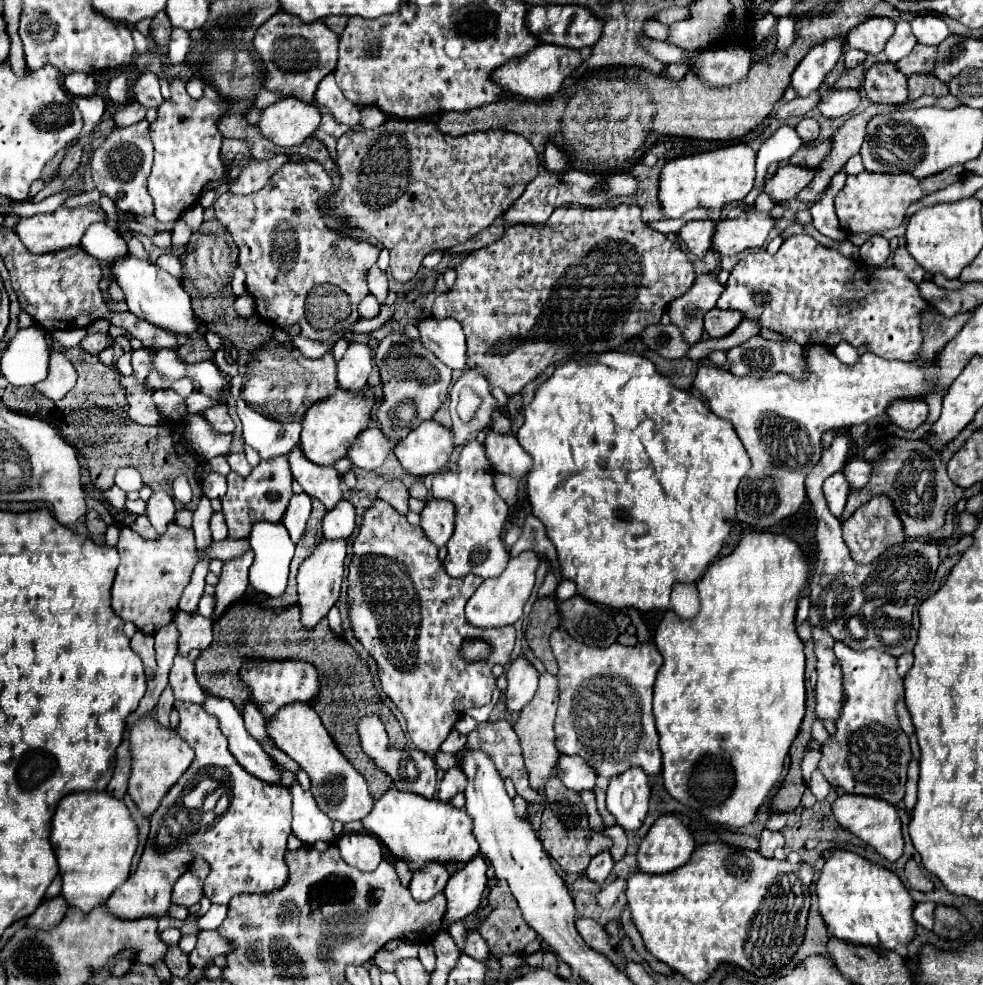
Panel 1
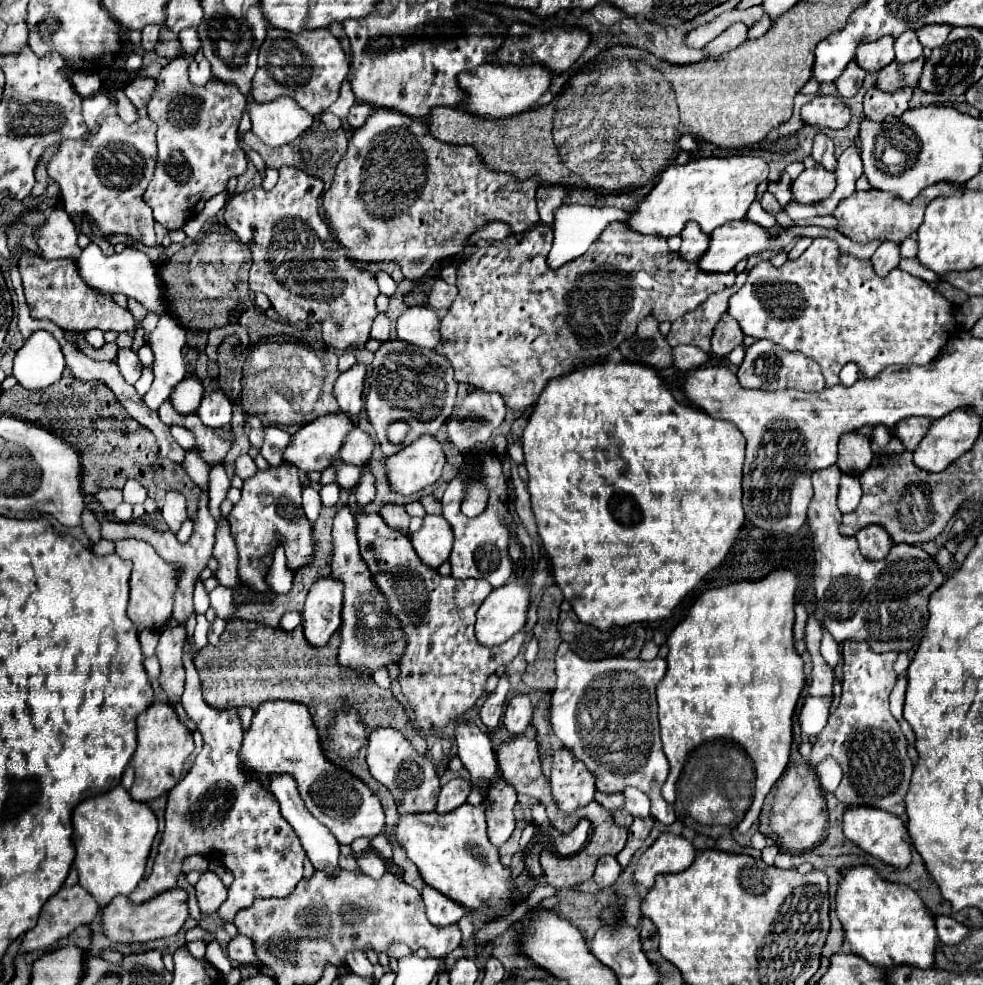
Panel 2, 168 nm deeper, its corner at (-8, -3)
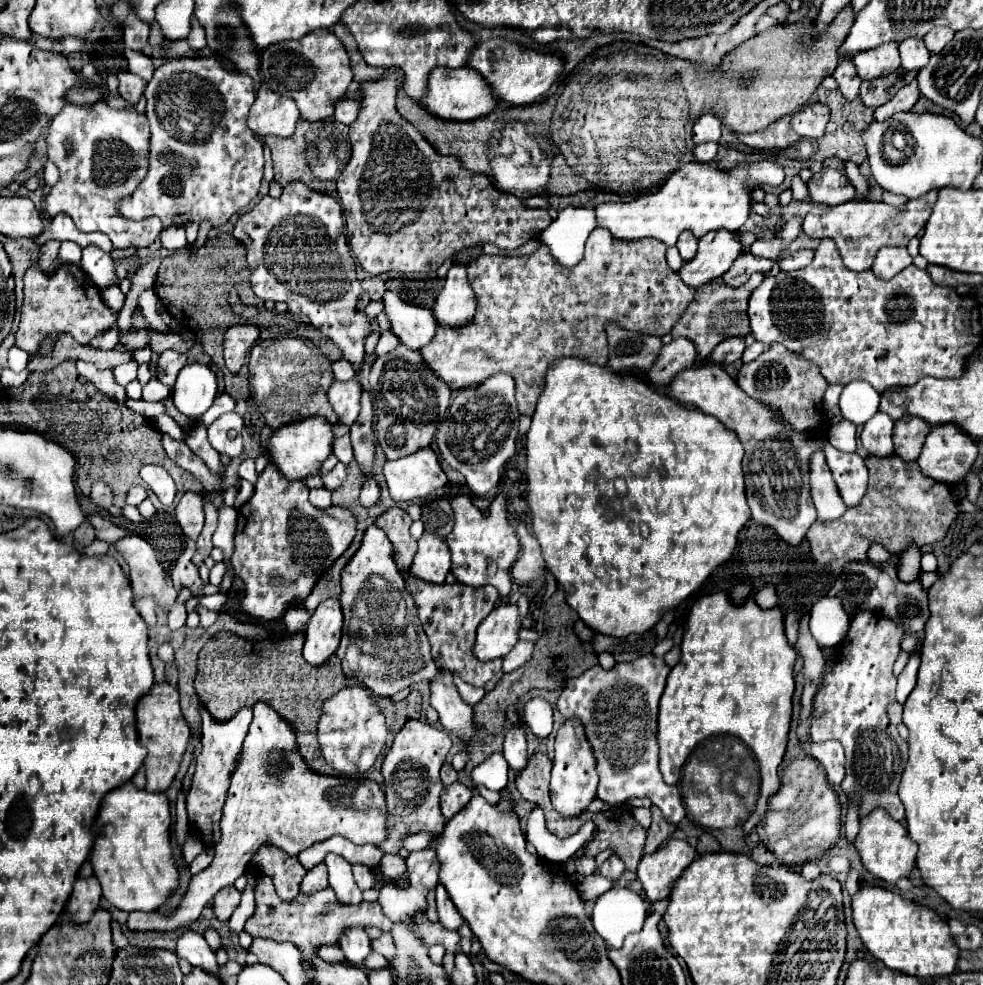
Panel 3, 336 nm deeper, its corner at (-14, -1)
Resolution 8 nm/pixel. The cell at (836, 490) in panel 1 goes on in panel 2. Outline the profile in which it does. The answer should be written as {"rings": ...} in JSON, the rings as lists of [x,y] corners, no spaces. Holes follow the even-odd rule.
{"rings":[[[842,473],[840,477],[840,493],[838,493],[838,507],[842,513],[850,513],[858,507],[862,497],[862,489],[860,489],[860,481],[856,475],[850,473]]]}

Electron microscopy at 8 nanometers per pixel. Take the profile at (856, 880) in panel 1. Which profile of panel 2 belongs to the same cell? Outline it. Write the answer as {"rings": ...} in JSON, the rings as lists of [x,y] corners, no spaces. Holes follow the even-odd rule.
{"rings":[[[858,865],[848,871],[844,871],[844,877],[838,885],[836,893],[836,915],[842,921],[842,927],[846,931],[846,941],[850,943],[852,951],[870,963],[890,969],[898,965],[908,965],[916,969],[930,969],[934,965],[934,951],[938,945],[938,935],[934,927],[934,915],[926,909],[922,899],[906,885],[896,885],[882,881],[878,873],[872,867]]]}

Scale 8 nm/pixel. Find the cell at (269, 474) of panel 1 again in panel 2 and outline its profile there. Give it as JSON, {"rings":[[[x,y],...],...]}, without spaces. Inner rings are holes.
{"rings":[[[282,463],[268,467],[246,479],[242,499],[232,507],[228,523],[238,549],[238,577],[252,591],[268,591],[268,583],[264,581],[268,565],[272,563],[268,555],[272,555],[278,545],[284,545],[290,571],[300,571],[314,561],[314,529],[302,511],[300,475],[294,465]]]}

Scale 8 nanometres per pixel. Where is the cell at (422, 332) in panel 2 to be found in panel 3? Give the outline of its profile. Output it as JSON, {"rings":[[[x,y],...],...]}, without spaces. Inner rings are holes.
{"rings":[[[384,293],[384,311],[392,323],[394,335],[410,349],[422,349],[436,333],[438,325],[426,307],[404,303],[397,293]]]}

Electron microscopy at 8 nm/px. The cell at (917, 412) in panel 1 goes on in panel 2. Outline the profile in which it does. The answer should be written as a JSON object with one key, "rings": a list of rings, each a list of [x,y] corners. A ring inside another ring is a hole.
{"rings":[[[902,419],[896,423],[894,433],[906,451],[914,451],[930,429],[930,419]]]}

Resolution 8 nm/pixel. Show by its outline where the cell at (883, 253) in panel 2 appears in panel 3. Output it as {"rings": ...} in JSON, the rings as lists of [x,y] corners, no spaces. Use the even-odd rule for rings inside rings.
{"rings":[[[882,247],[874,259],[872,271],[880,279],[892,279],[910,265],[912,265],[912,257],[906,251],[906,247]]]}

